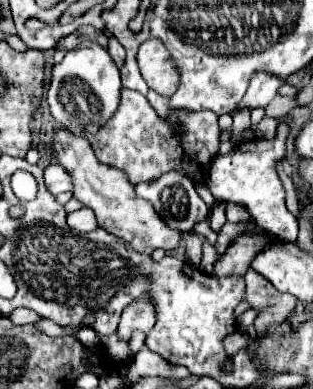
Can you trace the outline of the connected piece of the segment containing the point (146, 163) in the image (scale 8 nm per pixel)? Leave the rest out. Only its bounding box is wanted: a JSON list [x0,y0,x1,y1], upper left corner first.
[87,89,221,185]

